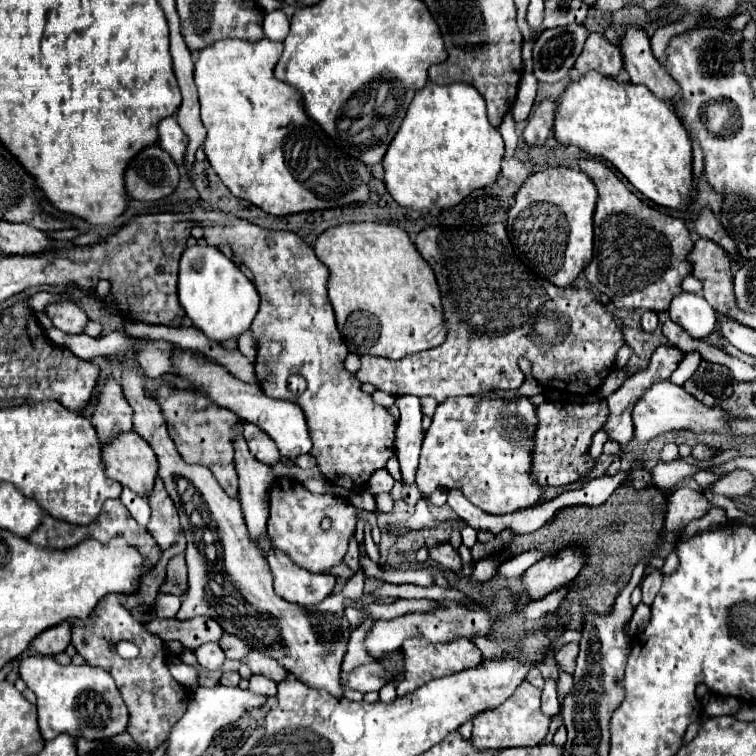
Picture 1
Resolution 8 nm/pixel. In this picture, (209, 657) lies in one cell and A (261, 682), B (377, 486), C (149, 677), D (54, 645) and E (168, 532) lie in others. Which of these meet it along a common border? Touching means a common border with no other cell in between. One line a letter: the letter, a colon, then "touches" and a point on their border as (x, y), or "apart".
A: apart
B: apart
C: apart
D: apart
E: apart

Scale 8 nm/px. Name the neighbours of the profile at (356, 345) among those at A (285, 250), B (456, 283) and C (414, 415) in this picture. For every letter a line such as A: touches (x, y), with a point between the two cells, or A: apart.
A: touches (330, 300)
B: touches (442, 309)
C: apart

